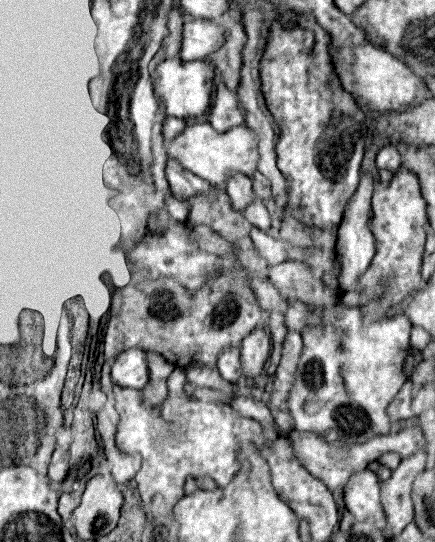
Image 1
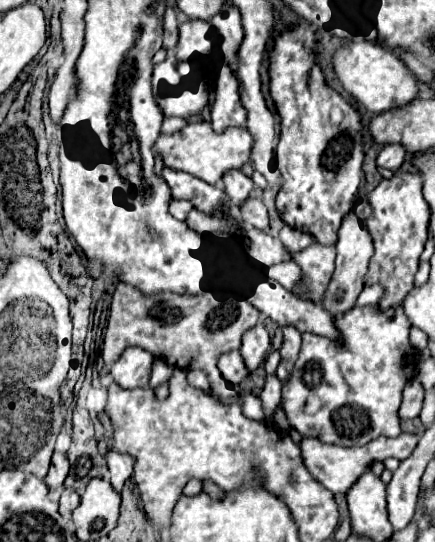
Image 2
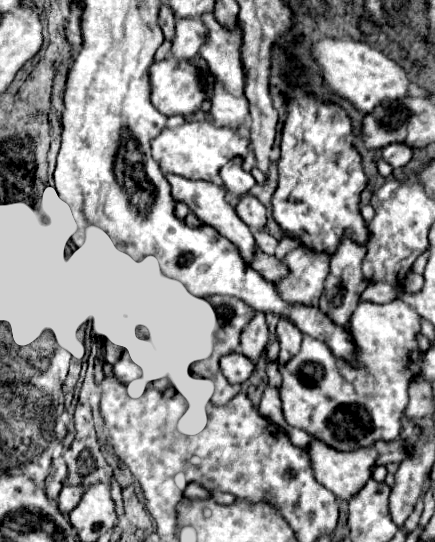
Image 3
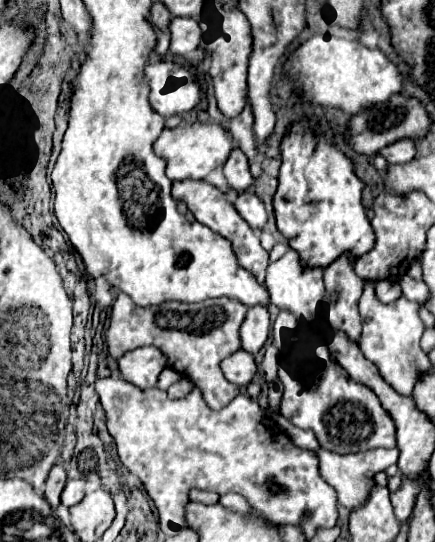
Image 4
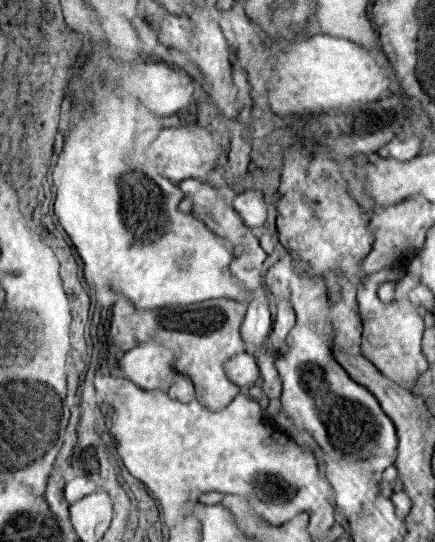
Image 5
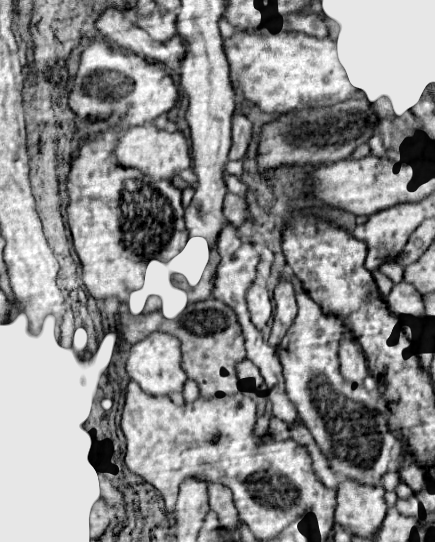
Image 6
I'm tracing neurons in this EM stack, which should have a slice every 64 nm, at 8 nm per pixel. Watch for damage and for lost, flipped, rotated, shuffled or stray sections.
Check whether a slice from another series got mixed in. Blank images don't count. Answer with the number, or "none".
none

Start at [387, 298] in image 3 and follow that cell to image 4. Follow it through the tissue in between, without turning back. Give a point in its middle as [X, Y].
[388, 291]

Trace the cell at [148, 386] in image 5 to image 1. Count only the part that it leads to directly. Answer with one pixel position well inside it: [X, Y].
[130, 369]

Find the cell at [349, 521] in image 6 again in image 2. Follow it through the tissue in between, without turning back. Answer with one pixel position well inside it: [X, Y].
[338, 469]

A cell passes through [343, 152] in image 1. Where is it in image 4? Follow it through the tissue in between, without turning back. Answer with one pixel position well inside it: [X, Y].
[319, 209]

